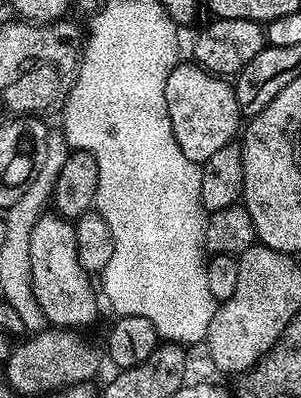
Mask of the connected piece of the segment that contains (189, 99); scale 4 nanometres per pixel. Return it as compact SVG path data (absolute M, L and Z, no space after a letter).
M177 61L176 67L168 74L164 89L166 108L174 128L174 140L178 140L182 156L203 164L214 152L225 148L237 137L242 126L242 115L233 83L227 77L212 74L195 61L184 61Z

